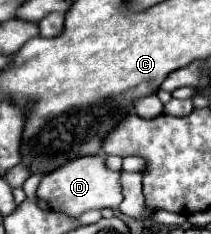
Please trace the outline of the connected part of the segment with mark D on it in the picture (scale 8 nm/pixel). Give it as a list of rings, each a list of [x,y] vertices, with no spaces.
[[[79,157],[55,169],[53,173],[45,175],[37,187],[37,197],[47,201],[51,209],[59,209],[69,217],[79,217],[89,209],[105,209],[105,207],[117,209],[119,203],[123,201],[119,173],[109,171],[105,167],[103,157]]]

